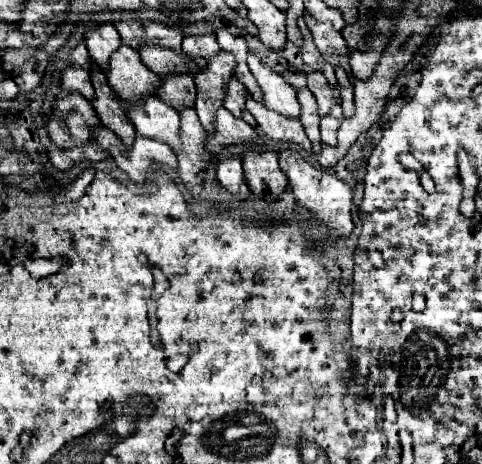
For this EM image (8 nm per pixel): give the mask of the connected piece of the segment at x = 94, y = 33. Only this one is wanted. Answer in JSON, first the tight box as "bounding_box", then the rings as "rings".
{"bounding_box":[86,24,120,72],"rings":[[[112,24],[94,26],[86,34],[86,48],[88,48],[92,60],[96,60],[96,64],[100,64],[102,72],[106,72],[108,56],[112,56],[112,52],[116,52],[116,48],[120,48],[120,34]]]}

